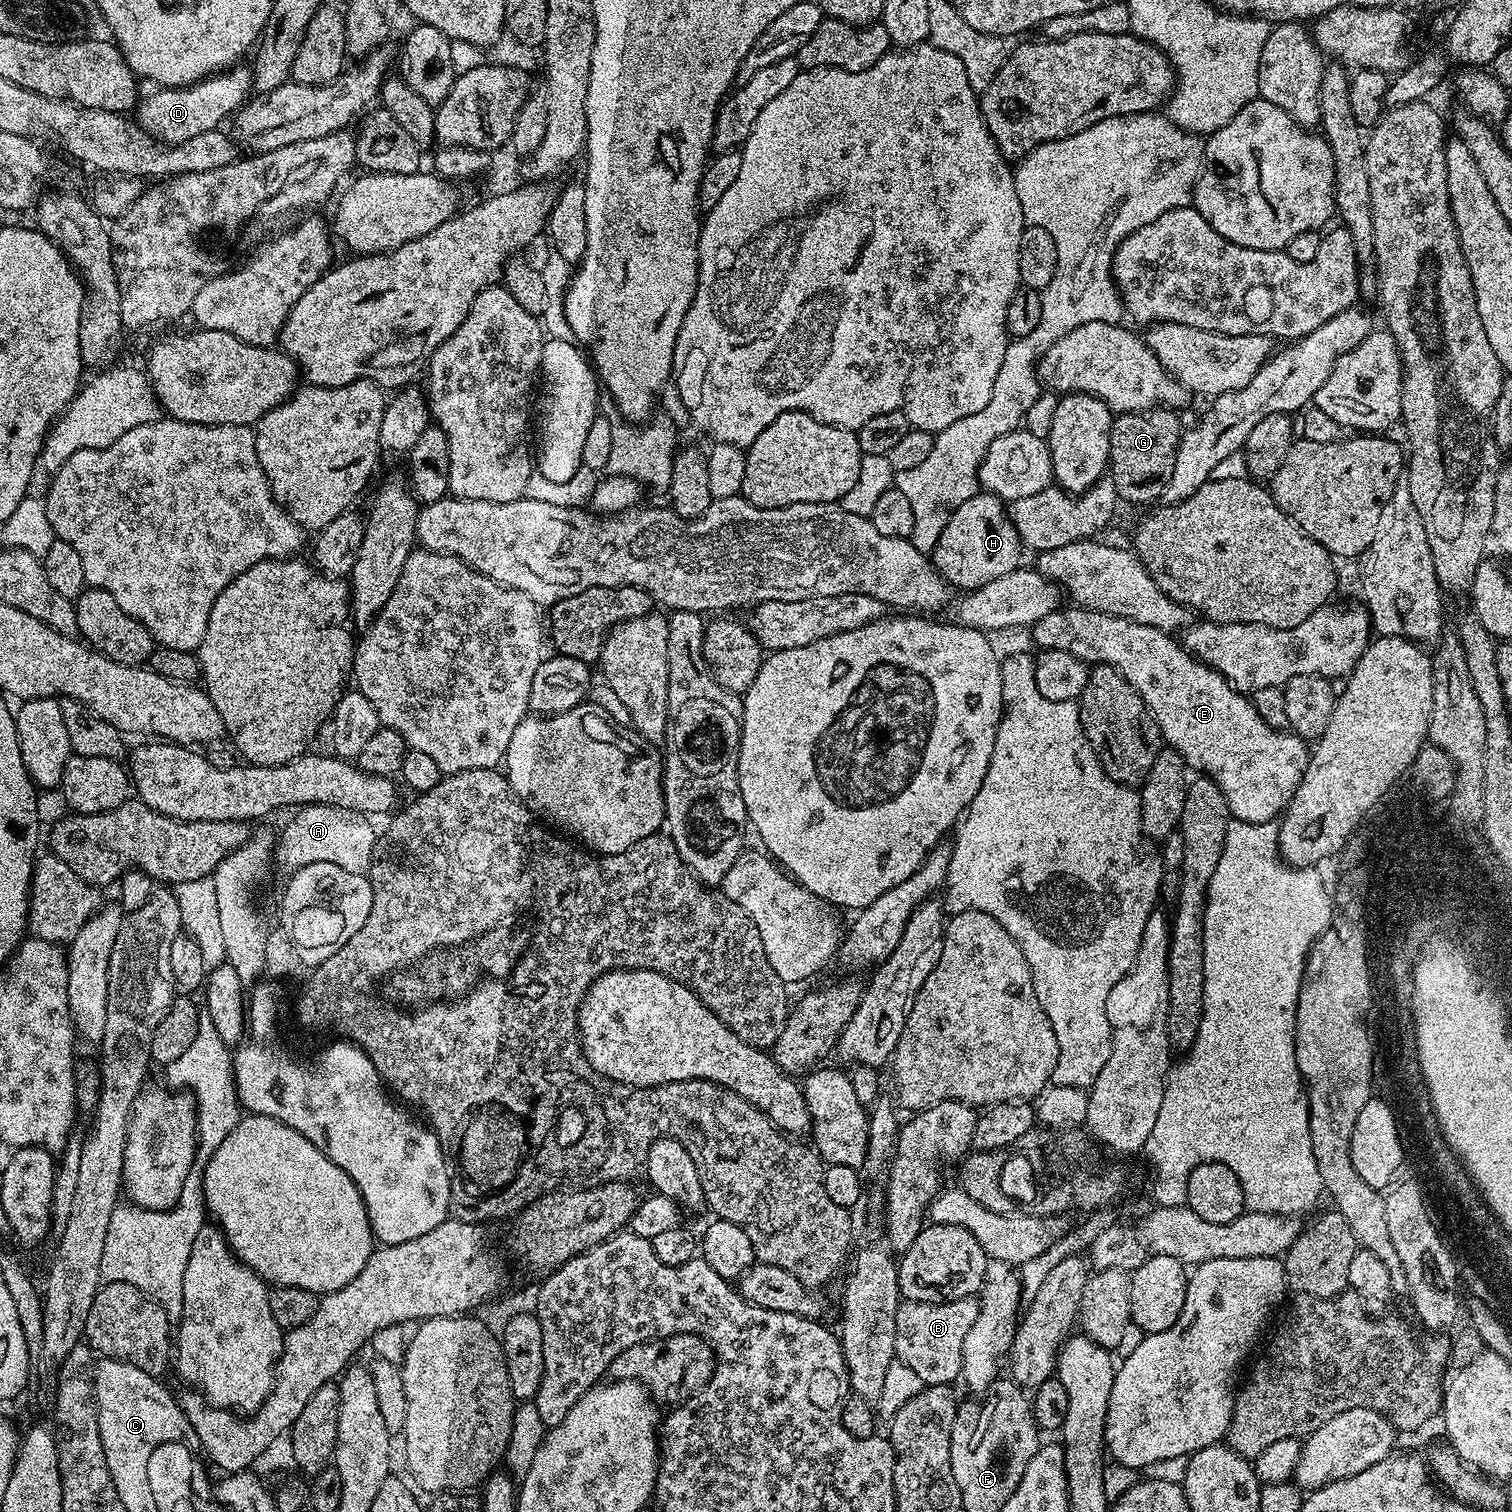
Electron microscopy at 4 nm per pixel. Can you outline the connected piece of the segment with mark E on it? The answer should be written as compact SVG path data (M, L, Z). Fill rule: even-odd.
M1079 606L1055 608L1046 618L1038 618L1038 622L1031 625L1031 632L1037 649L1066 650L1066 654L1074 654L1074 658L1089 666L1105 664L1118 670L1146 702L1160 728L1163 743L1174 749L1191 771L1193 768L1193 773L1208 776L1217 784L1222 794L1226 794L1226 802L1236 820L1271 824L1288 807L1308 769L1309 745L1291 731L1267 724L1245 693L1237 692L1221 672L1197 660L1175 635L1154 626L1142 626L1142 622L1130 618L1118 618Z

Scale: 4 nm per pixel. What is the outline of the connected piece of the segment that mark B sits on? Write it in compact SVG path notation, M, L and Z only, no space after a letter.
M976 1296L945 1300L943 1304L904 1300L894 1322L896 1360L918 1374L924 1386L955 1385L962 1376L962 1348L966 1334L970 1334L970 1326L977 1321L979 1309L980 1301Z

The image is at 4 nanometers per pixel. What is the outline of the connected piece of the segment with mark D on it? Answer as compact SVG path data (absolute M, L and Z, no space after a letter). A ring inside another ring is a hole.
M236 66L231 70L205 76L187 88L160 88L152 90L148 97L141 99L134 109L135 119L144 131L162 144L186 142L206 130L217 130L224 119L240 111L253 91L252 70L248 66Z

